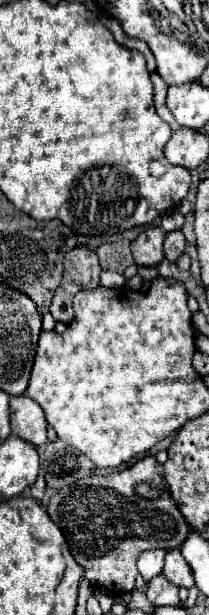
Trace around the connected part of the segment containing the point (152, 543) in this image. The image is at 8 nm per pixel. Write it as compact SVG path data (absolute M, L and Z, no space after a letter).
M146 456L122 472L90 476L82 484L58 490L48 502L48 516L66 536L72 556L84 568L84 578L116 594L134 590L136 560L142 552L180 548L190 532L170 496L162 464L154 456Z

